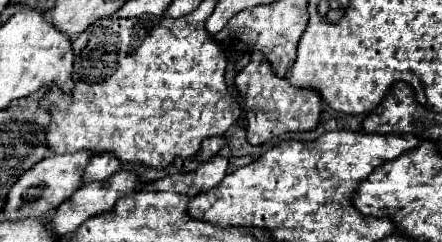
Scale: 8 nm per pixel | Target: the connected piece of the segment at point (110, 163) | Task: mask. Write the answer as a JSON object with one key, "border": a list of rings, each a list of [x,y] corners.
{"border":[[[101,153],[95,155],[91,159],[91,163],[85,169],[83,175],[83,183],[91,183],[91,181],[105,181],[107,177],[115,175],[115,171],[121,169],[121,161],[113,155],[113,153]]]}

